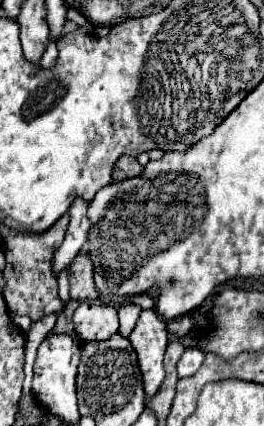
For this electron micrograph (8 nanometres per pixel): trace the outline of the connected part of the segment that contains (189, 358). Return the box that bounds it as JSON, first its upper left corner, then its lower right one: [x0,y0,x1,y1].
[177,348,205,378]

